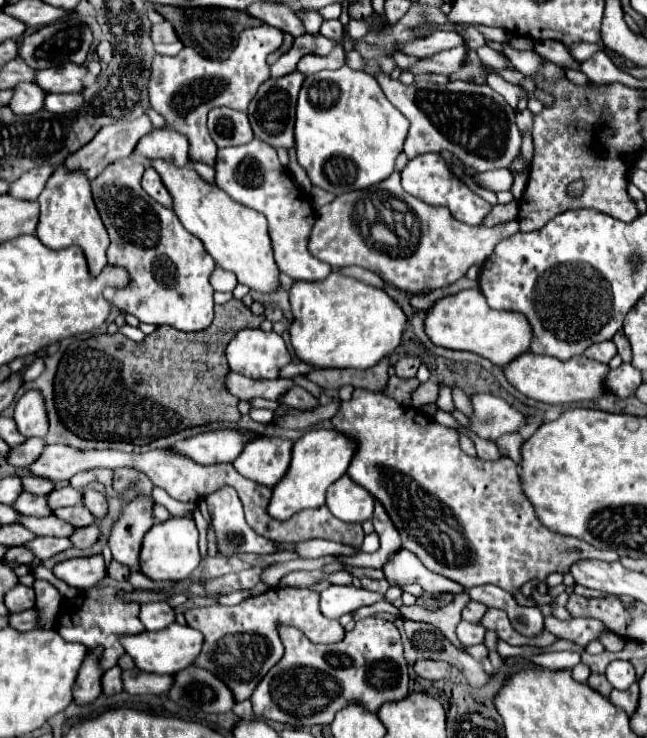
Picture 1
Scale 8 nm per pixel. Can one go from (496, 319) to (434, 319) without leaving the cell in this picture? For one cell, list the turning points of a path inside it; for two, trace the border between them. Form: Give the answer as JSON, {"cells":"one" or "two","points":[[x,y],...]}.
{"cells":"one","points":[[465,320]]}

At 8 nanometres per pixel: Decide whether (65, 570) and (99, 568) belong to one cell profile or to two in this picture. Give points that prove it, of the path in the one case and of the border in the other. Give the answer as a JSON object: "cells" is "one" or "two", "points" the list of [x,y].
{"cells":"one","points":[[94,578]]}

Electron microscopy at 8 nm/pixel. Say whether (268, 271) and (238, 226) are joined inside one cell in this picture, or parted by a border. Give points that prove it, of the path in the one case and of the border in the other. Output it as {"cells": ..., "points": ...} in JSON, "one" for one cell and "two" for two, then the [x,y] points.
{"cells":"one","points":[[261,271]]}

